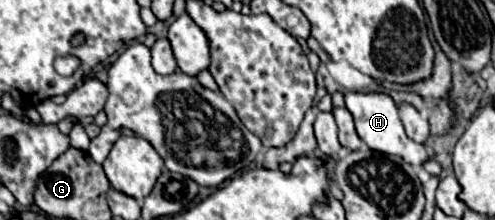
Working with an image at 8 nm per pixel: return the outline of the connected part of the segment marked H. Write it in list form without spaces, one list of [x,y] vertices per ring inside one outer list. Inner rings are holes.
[[[345,93],[345,107],[355,117],[357,135],[373,151],[381,151],[381,153],[387,153],[387,155],[399,155],[401,159],[405,159],[407,163],[411,163],[415,167],[419,167],[425,161],[435,157],[435,153],[431,153],[423,143],[411,141],[407,137],[405,129],[403,129],[403,123],[399,119],[397,105],[395,105],[395,101],[387,93]]]

